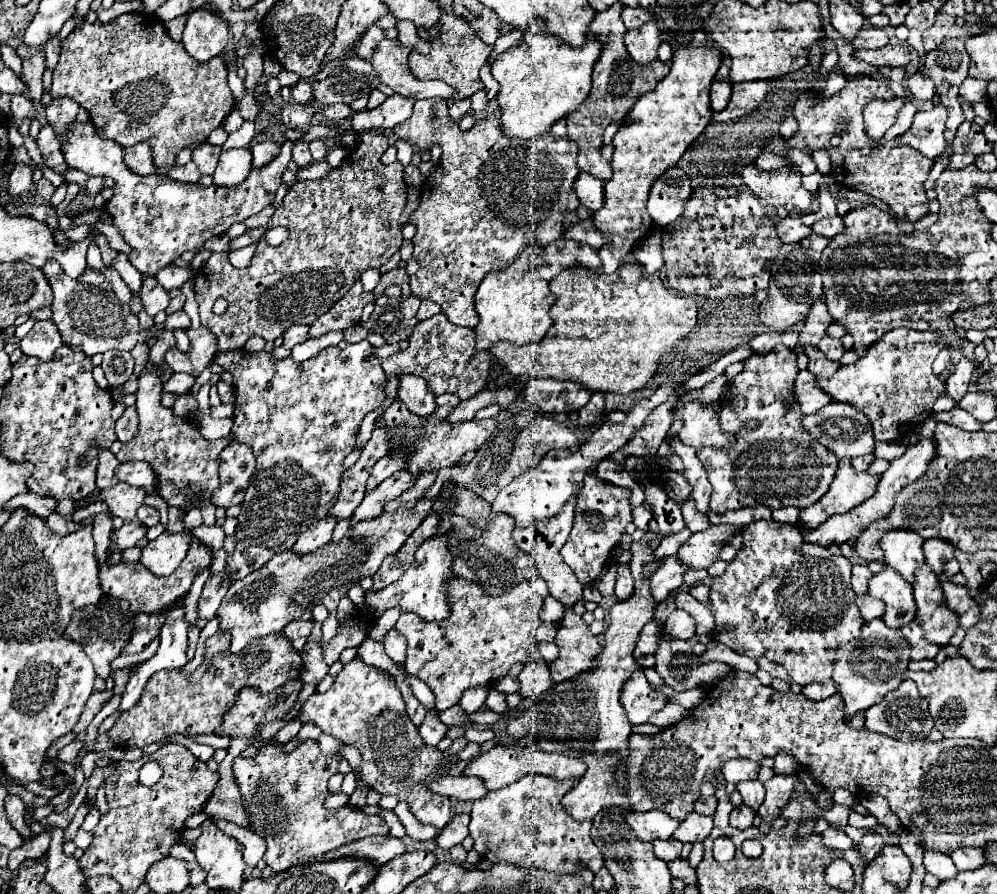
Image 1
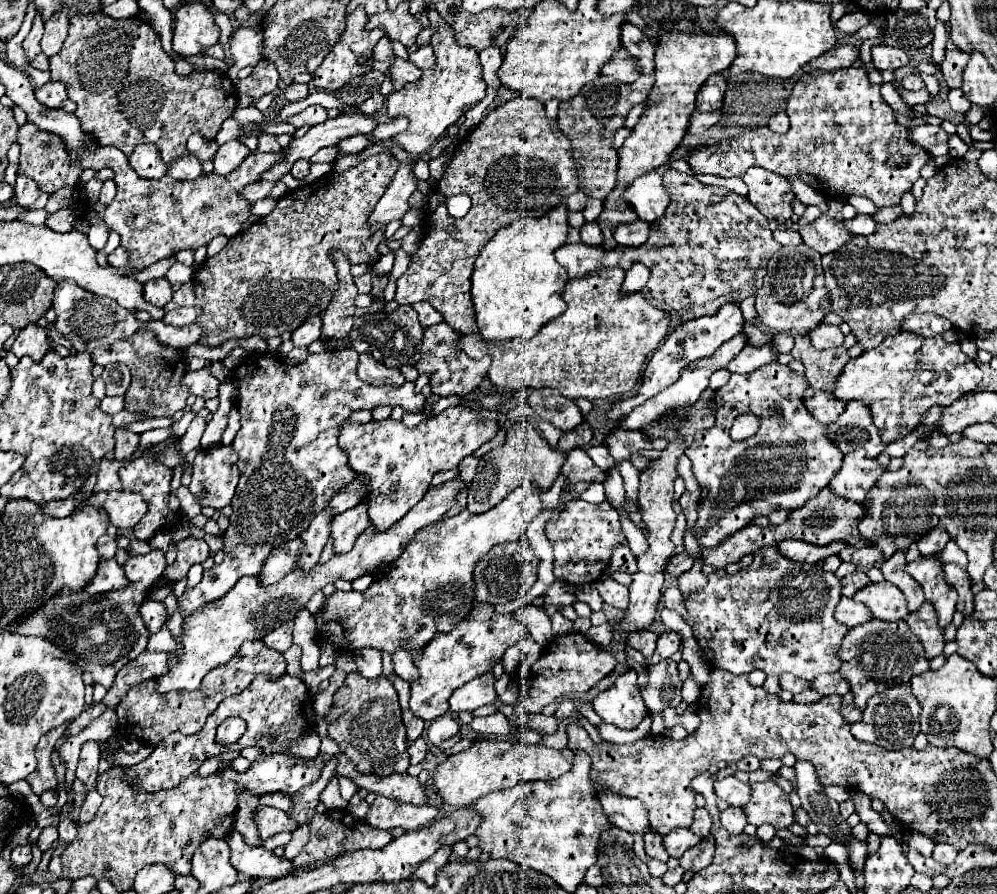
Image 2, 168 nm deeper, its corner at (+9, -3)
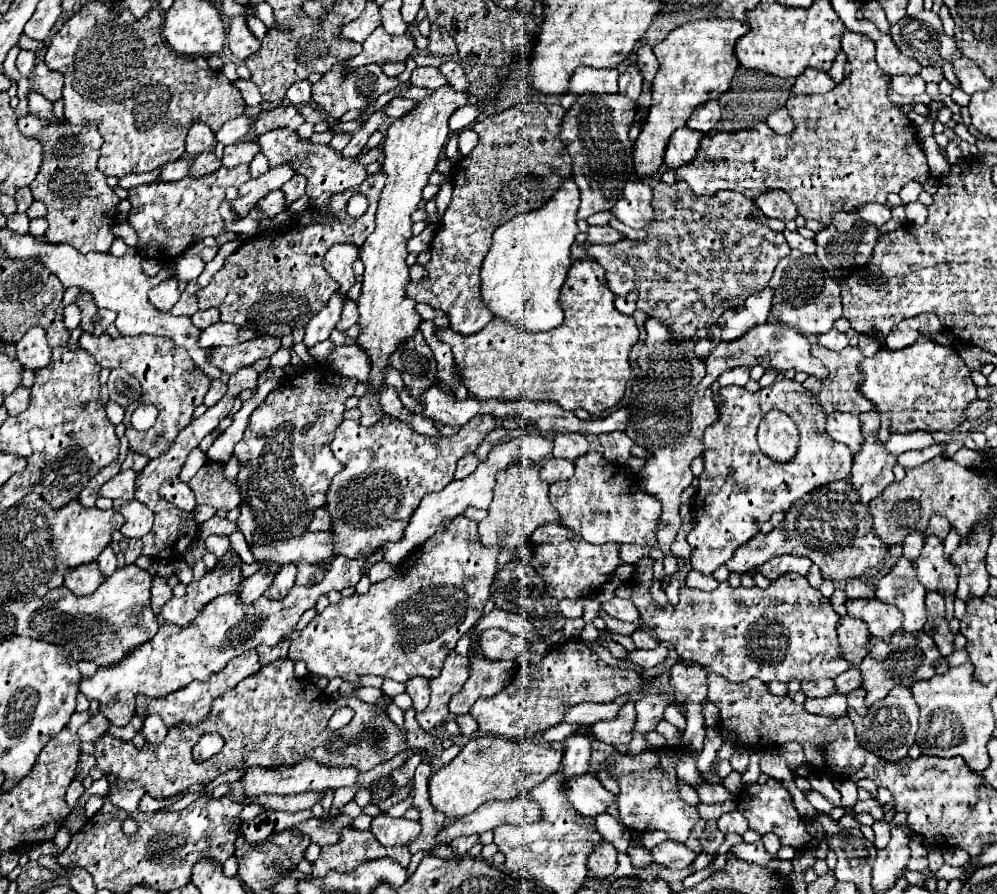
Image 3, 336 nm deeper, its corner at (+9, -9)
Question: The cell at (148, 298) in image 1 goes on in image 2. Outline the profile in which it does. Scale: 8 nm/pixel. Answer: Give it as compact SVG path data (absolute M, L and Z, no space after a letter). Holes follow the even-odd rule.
M166 278L150 280L144 284L144 298L154 306L166 306L172 300L172 284Z

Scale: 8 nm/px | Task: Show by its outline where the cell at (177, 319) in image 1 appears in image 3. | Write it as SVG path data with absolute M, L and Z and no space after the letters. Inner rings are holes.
M210 308L210 310L198 310L196 316L192 316L192 318L196 320L196 328L204 330L204 328L216 324L218 322L218 316L220 316L220 312L216 308Z

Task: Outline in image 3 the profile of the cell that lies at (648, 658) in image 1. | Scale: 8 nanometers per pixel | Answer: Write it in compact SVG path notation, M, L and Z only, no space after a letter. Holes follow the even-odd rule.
M636 630L636 632L632 634L632 640L634 640L636 648L640 648L640 650L652 650L652 648L658 646L658 640L652 638L652 636L648 636L648 634L642 632L642 630Z

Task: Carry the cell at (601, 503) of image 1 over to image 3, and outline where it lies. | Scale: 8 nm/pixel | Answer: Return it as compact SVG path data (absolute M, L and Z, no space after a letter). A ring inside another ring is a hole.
M552 522L548 526L540 526L532 534L532 546L534 546L534 560L530 566L534 566L538 572L546 576L548 594L556 600L562 598L584 598L588 594L596 594L604 582L608 582L616 568L622 566L622 558L618 554L620 544L604 544L604 546L592 546L584 542L582 538L576 538L568 526L560 526L560 522Z

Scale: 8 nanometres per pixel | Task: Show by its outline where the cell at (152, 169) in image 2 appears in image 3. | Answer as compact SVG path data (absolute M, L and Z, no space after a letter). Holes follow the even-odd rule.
M180 158L180 160L176 160L176 162L164 164L164 168L160 168L160 180L162 180L162 182L172 182L172 180L184 178L184 176L188 174L190 164L192 164L190 158L188 158L188 160Z

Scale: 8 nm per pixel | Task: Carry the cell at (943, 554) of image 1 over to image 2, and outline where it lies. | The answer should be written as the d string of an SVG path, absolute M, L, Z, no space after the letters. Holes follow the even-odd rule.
M932 528L916 544L918 544L918 550L922 556L934 556L944 550L948 540L950 540L950 536L948 536L948 532L944 532L944 528Z

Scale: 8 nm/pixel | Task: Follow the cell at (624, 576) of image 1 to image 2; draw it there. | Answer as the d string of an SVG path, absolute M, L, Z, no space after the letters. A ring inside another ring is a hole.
M604 574L598 582L596 582L596 588L602 596L602 600L614 608L620 608L620 610L626 610L628 608L628 588L618 584L614 578L610 578L608 574Z

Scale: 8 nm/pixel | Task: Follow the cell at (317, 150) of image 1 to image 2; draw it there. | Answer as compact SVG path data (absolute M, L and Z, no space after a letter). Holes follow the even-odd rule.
M332 146L332 148L322 148L320 152L316 152L316 156L312 156L312 164L318 164L318 162L334 162L336 156L338 156L338 146Z

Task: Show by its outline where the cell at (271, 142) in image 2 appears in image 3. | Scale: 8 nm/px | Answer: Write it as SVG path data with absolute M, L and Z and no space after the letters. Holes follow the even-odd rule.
M272 130L268 134L258 136L258 144L260 144L260 152L268 158L270 166L280 166L284 162L296 164L296 172L308 178L306 194L310 196L310 202L316 208L322 208L332 194L348 188L356 188L366 178L366 170L356 162L356 158L344 160L340 158L340 152L334 152L328 144L318 144L318 146L308 144L306 140L300 140L294 130Z

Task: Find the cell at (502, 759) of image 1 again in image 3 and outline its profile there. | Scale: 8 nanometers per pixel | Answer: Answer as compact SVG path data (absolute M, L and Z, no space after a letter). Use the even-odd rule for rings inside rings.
M482 736L470 740L450 764L432 774L428 784L430 802L438 812L446 814L446 818L456 820L468 816L488 800L508 800L532 790L548 776L562 770L562 756L564 754L560 750L550 746L514 742L498 736Z

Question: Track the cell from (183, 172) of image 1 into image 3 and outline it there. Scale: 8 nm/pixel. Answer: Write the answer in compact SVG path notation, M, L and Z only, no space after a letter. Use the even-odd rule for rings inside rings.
M206 152L206 154L200 154L194 158L192 166L190 166L190 178L200 178L200 176L206 176L206 174L212 174L214 170L218 170L222 164L220 160L214 156L214 152Z

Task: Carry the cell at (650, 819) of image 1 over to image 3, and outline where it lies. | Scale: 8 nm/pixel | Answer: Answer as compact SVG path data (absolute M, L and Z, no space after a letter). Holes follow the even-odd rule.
M584 774L580 778L568 778L564 784L572 806L584 816L594 818L606 812L606 808L614 802L614 796L600 784L598 778L590 774Z

